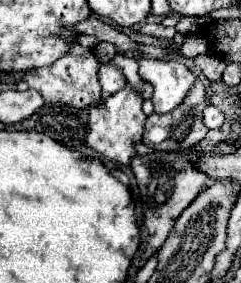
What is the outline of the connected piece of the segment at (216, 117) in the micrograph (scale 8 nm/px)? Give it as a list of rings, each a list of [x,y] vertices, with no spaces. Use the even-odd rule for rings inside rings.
[[[209,105],[209,107],[203,111],[203,123],[205,123],[207,129],[217,129],[217,127],[223,125],[223,121],[225,121],[225,115],[223,115],[217,107]]]

